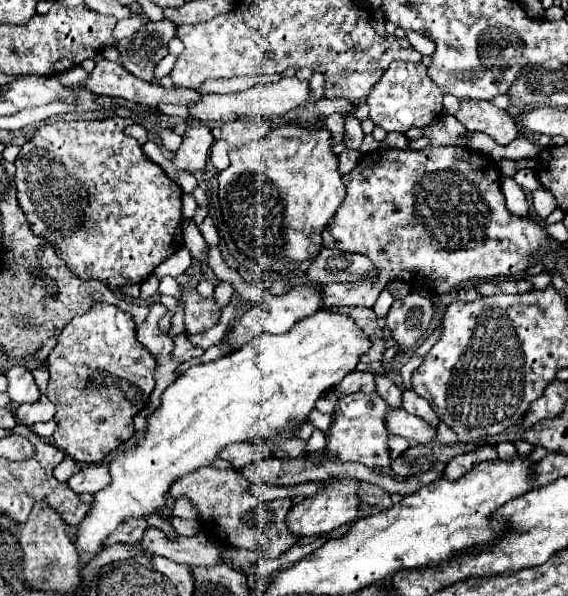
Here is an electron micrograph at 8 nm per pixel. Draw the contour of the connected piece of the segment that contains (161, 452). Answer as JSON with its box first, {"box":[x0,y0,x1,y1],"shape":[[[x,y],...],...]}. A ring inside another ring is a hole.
{"box":[75,309,373,553],"shape":[[[317,309],[313,315],[297,321],[297,325],[293,325],[283,335],[259,333],[241,349],[231,351],[221,359],[189,367],[177,377],[177,381],[173,381],[165,389],[161,397],[161,407],[149,417],[145,439],[135,449],[115,455],[115,459],[111,461],[111,483],[95,495],[91,511],[81,521],[75,545],[87,553],[97,553],[103,547],[103,539],[109,537],[123,519],[143,519],[145,513],[153,513],[165,507],[165,493],[169,491],[171,483],[183,475],[197,471],[199,467],[209,465],[213,459],[219,459],[219,451],[223,447],[235,441],[275,441],[285,425],[293,427],[293,423],[297,423],[299,427],[315,409],[315,403],[323,395],[323,391],[335,387],[345,375],[353,373],[359,357],[371,345],[373,343],[369,341],[369,337],[349,315]]]}

